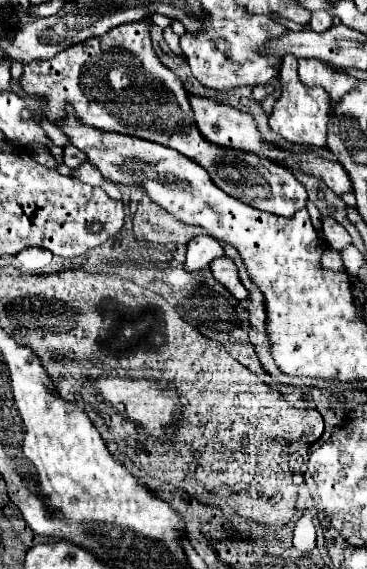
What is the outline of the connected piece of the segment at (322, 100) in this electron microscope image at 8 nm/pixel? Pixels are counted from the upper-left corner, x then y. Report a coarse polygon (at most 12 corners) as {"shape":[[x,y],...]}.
{"shape":[[283,59],[269,125],[291,143],[325,147],[331,103]]}

